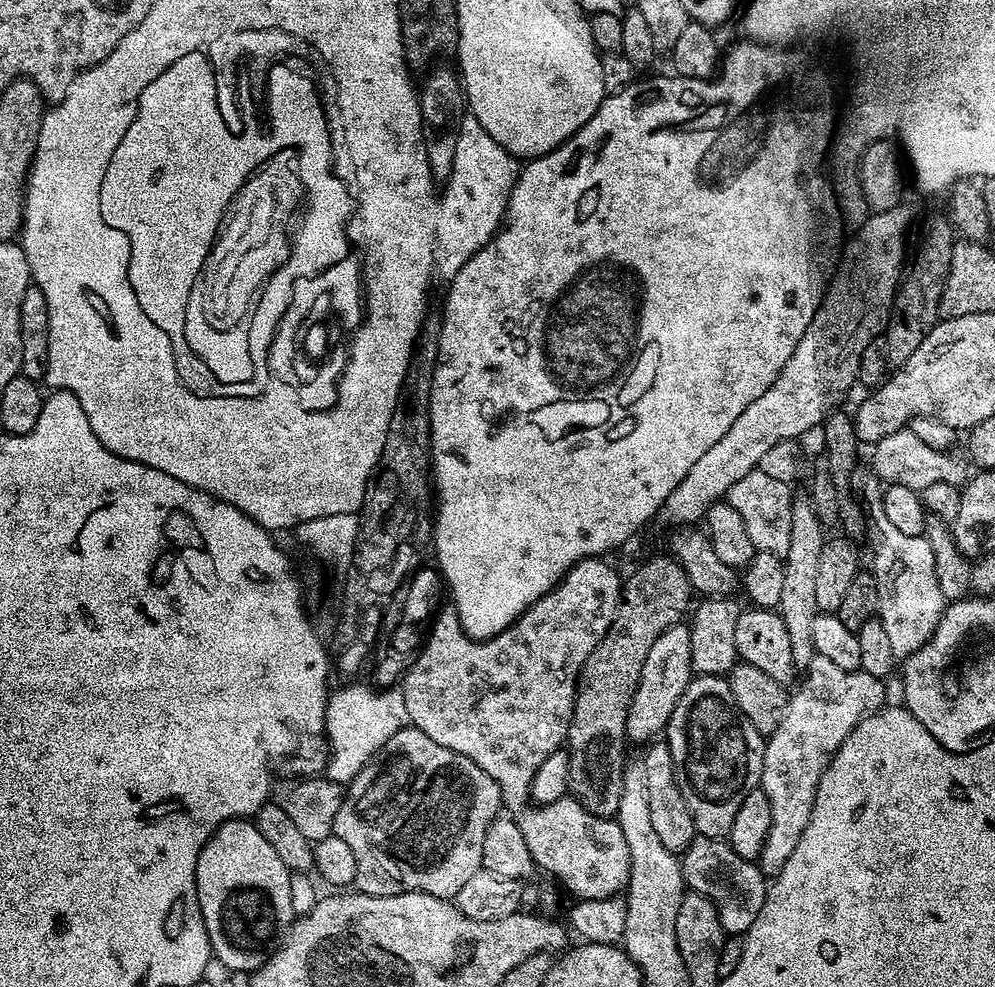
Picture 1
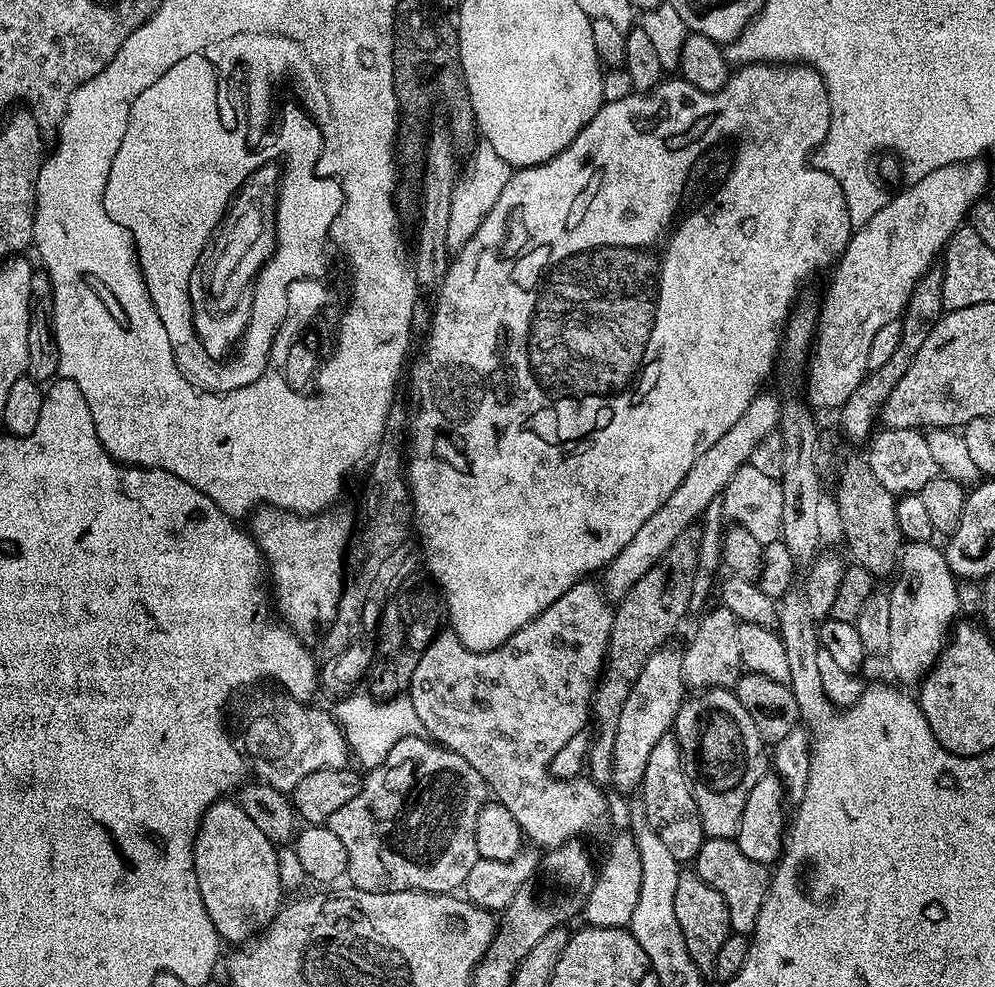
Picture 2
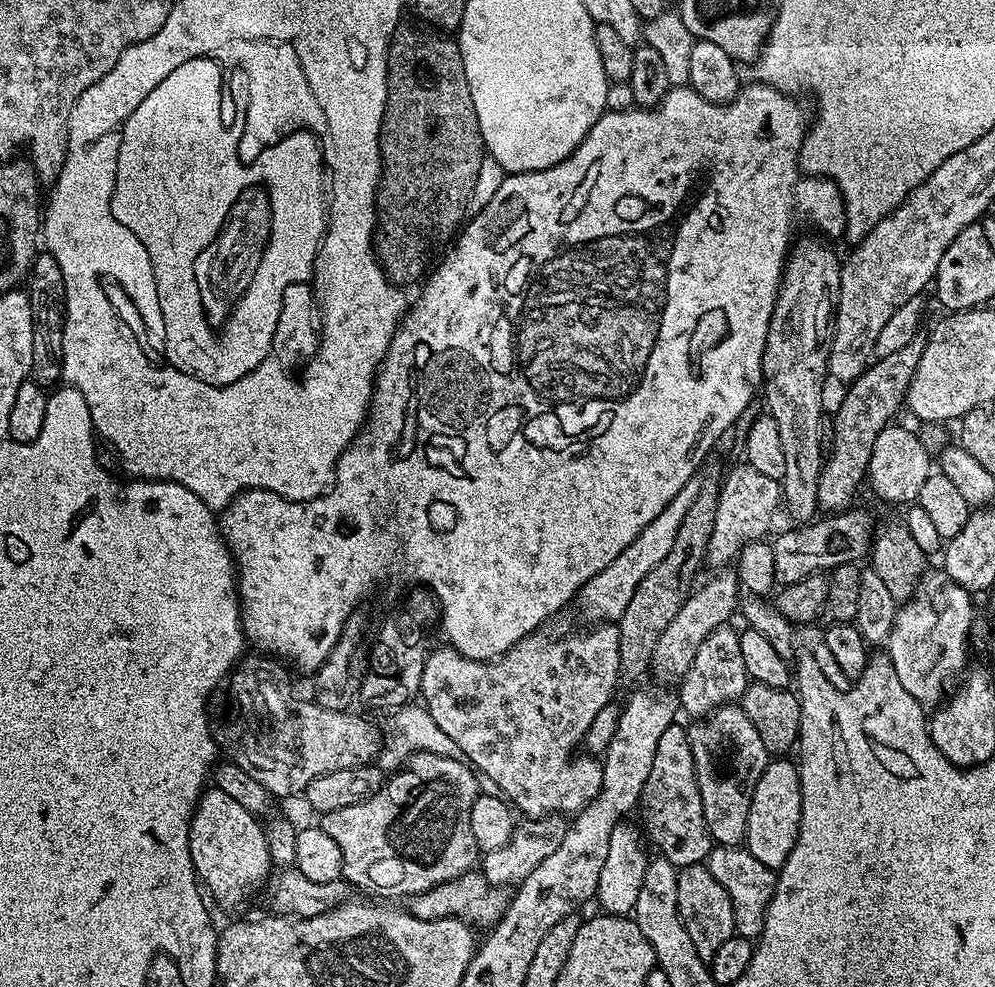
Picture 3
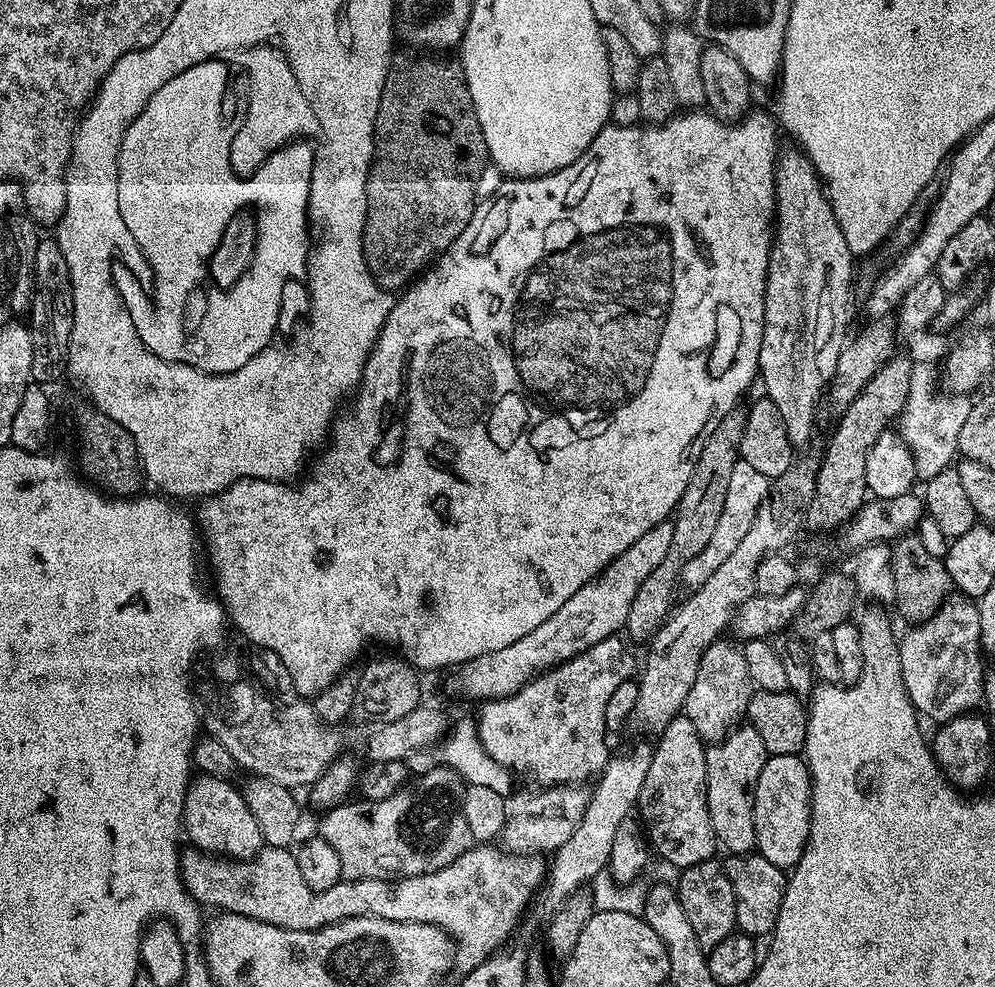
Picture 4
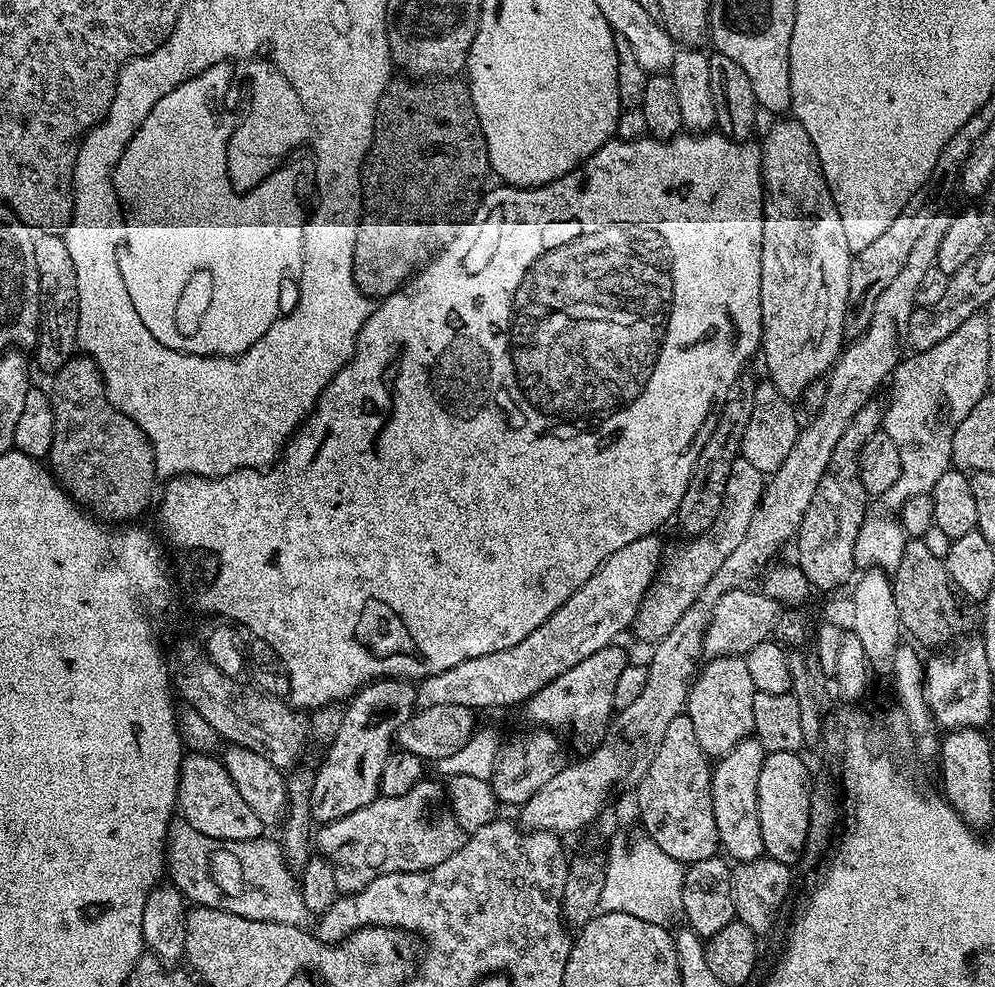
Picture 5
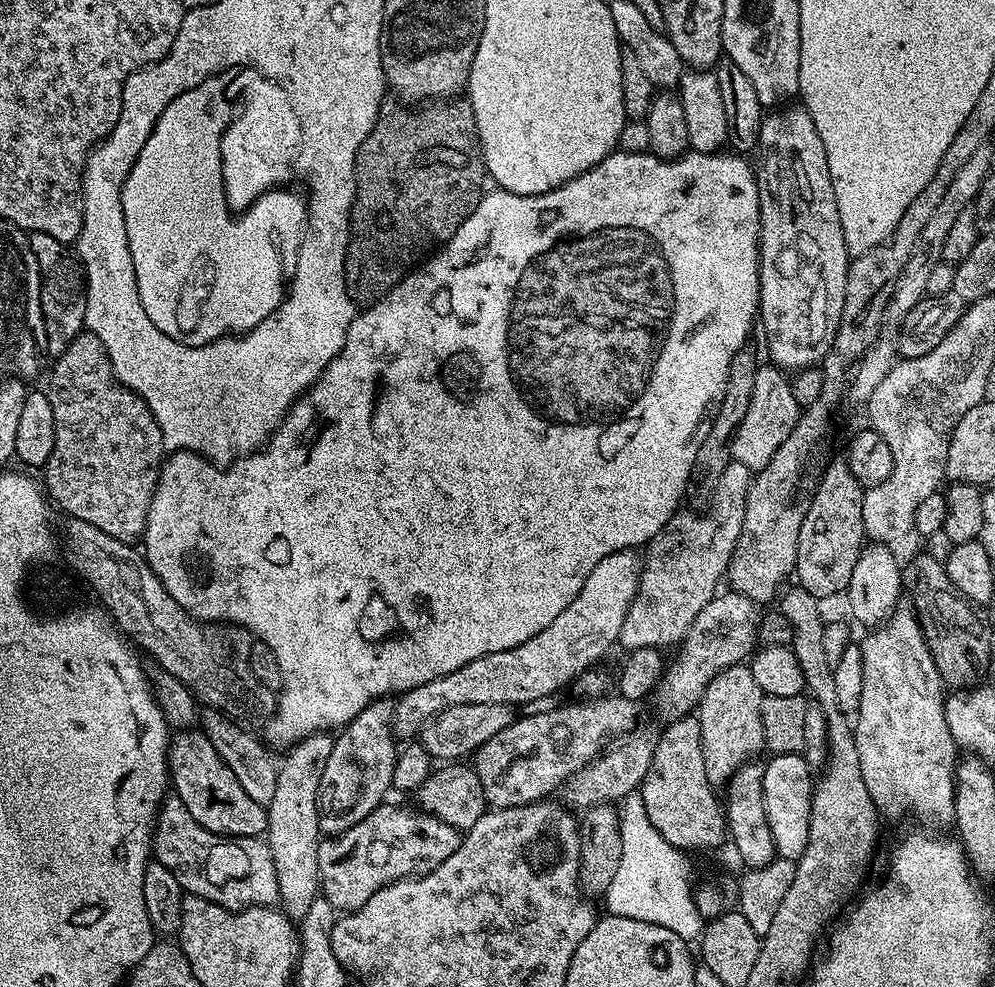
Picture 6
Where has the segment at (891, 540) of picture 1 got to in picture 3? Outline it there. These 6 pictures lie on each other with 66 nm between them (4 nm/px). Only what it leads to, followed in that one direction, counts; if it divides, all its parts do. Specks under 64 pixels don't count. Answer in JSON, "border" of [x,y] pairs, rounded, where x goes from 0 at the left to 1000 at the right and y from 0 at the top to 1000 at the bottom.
{"border":[[[941,578],[928,584],[917,605],[908,609],[901,617],[901,629],[896,632],[895,642],[892,643],[890,664],[898,675],[898,681],[903,683],[903,691],[907,691],[908,697],[914,703],[919,703],[926,715],[944,714],[951,705],[949,696],[961,684],[964,686],[970,680],[969,672],[973,669],[973,639],[977,636],[977,608],[978,601],[960,592],[947,578]]]}

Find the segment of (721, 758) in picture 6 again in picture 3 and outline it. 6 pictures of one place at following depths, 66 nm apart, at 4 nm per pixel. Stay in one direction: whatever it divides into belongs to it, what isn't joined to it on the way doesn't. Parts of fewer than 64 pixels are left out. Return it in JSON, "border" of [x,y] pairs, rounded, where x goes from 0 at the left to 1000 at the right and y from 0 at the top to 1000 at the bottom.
{"border":[[[729,634],[718,638],[714,646],[706,650],[693,679],[687,684],[687,688],[682,690],[681,713],[686,720],[688,717],[695,727],[707,727],[729,713],[743,710],[753,692],[750,671],[746,671],[744,640],[736,637],[736,634]]]}

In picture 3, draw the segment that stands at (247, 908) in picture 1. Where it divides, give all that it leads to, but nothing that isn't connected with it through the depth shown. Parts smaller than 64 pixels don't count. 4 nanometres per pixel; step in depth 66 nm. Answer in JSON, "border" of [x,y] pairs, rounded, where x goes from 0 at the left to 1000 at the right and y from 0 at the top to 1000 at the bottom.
{"border":[[[210,797],[197,814],[189,837],[189,860],[200,895],[225,920],[237,920],[249,912],[249,903],[264,893],[274,878],[265,844],[266,836],[231,804]]]}

